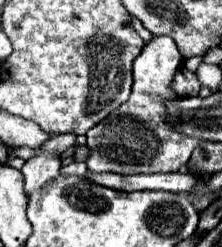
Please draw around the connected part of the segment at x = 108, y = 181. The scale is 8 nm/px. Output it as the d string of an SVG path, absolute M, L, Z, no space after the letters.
M185 172L173 174L139 174L139 176L121 176L121 174L89 174L89 178L101 186L133 192L133 190L169 190L189 194L197 182L195 176Z

